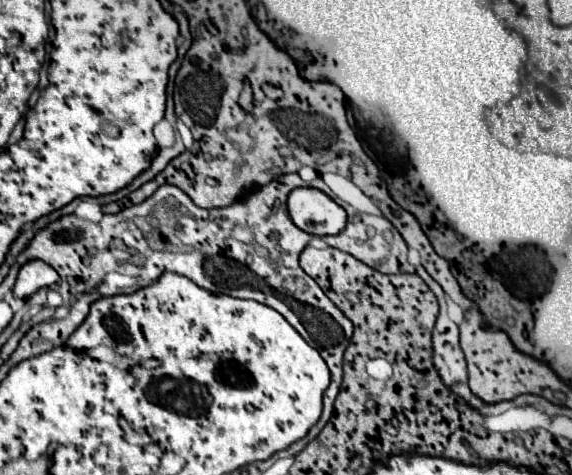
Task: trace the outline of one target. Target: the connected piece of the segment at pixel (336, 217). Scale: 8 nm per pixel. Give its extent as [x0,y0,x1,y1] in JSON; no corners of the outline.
[289,188,347,234]

